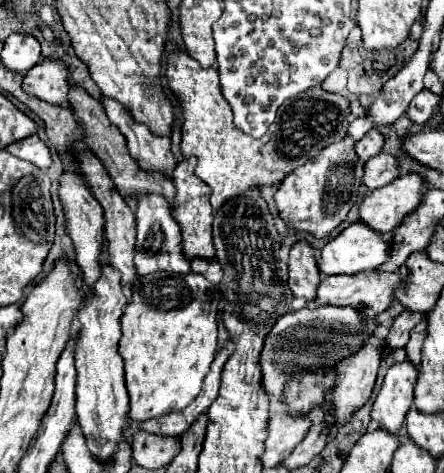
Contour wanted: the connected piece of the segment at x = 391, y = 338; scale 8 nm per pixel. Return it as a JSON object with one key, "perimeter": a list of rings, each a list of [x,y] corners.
{"perimeter":[[[404,310],[398,318],[394,318],[394,322],[390,326],[390,332],[386,336],[388,346],[404,346],[408,342],[410,330],[418,322],[422,322],[422,318],[424,318],[422,312],[412,312],[412,310]]]}

